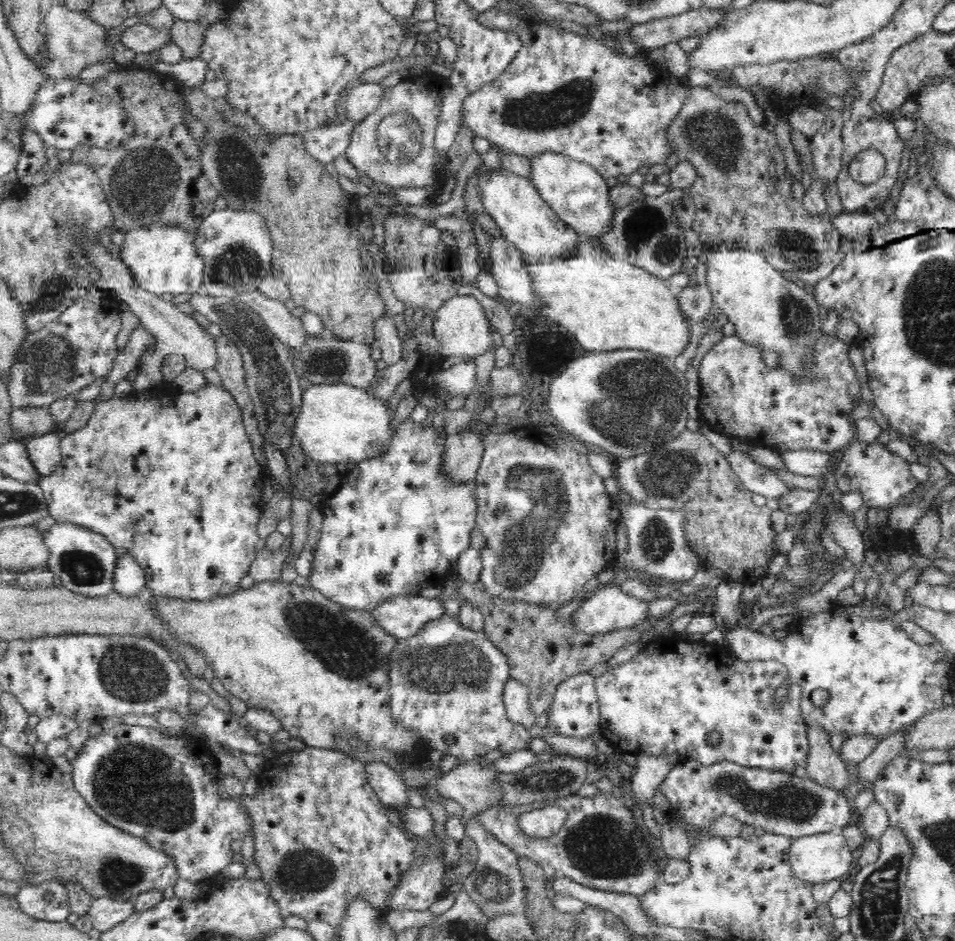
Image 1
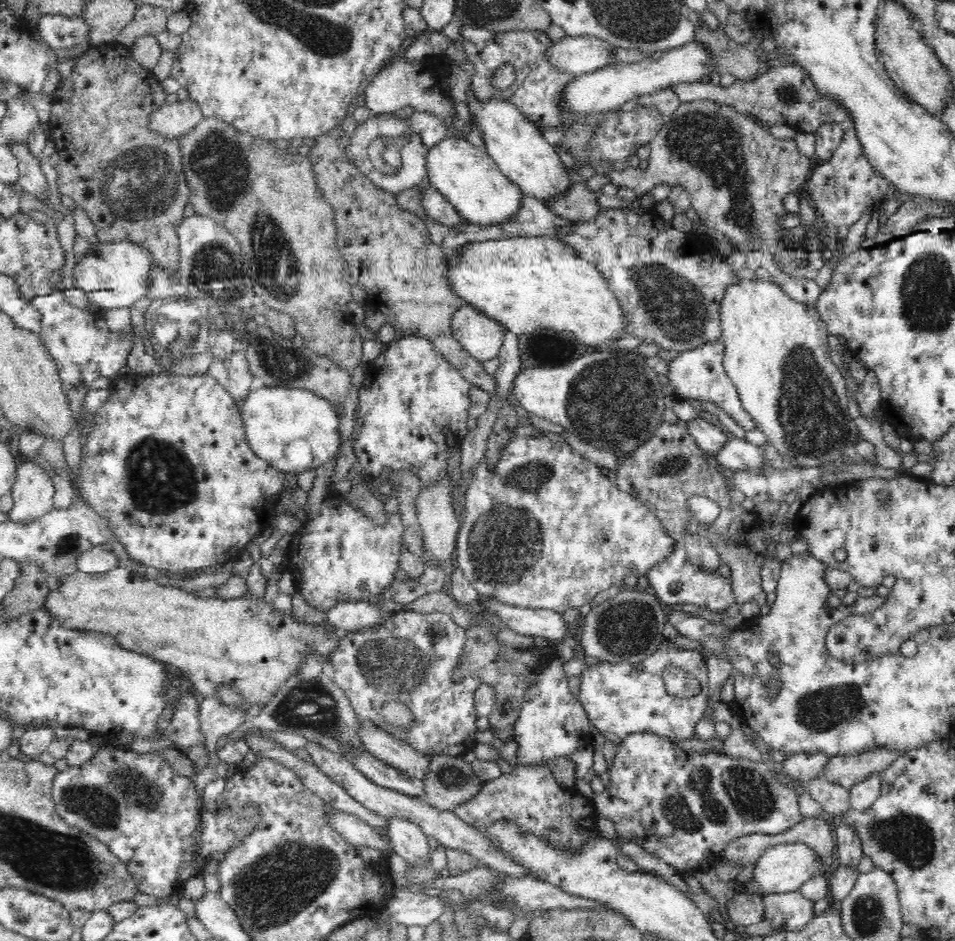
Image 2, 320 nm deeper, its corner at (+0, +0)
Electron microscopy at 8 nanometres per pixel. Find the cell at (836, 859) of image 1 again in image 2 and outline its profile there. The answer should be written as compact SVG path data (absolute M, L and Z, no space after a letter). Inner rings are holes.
M802 842L796 844L784 844L771 847L762 854L762 857L756 862L752 880L740 890L748 894L762 893L788 893L791 891L800 891L806 882L812 881L814 876L824 874L827 861L817 854L810 846Z

